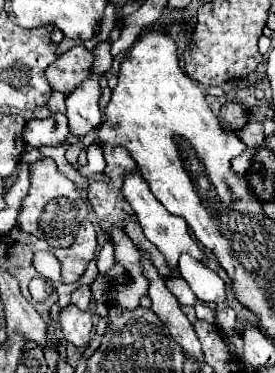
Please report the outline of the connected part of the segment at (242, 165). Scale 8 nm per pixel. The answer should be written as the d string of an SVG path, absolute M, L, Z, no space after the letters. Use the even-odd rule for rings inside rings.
M248 147L240 157L234 157L232 159L232 171L236 171L236 173L242 173L242 171L248 171L248 167L250 167L250 163L252 163L252 155L254 155L256 151L252 149L252 147Z

